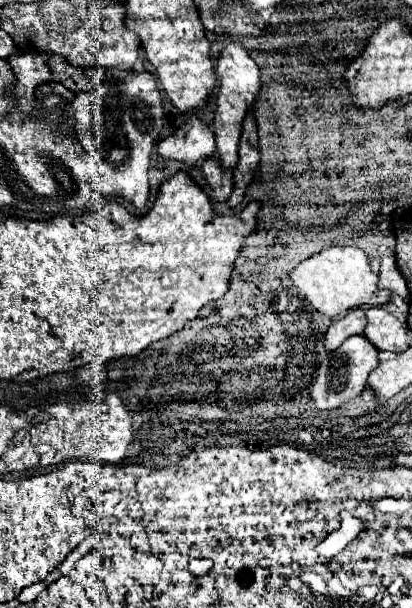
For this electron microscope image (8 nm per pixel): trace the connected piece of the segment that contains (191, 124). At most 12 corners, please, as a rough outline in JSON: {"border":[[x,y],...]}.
{"border":[[190,116],[158,144],[164,160],[200,166],[216,156],[214,134]]}

